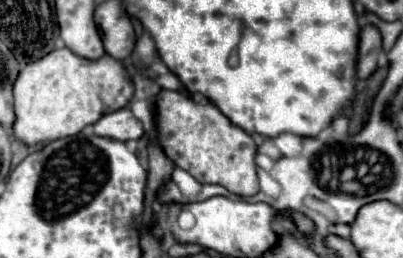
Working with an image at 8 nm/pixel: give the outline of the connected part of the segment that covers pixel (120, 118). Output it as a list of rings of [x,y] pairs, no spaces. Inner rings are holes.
[[[120,108],[100,118],[94,124],[94,134],[102,138],[126,142],[126,140],[142,138],[144,128],[142,128],[142,122],[132,114],[130,108]]]

